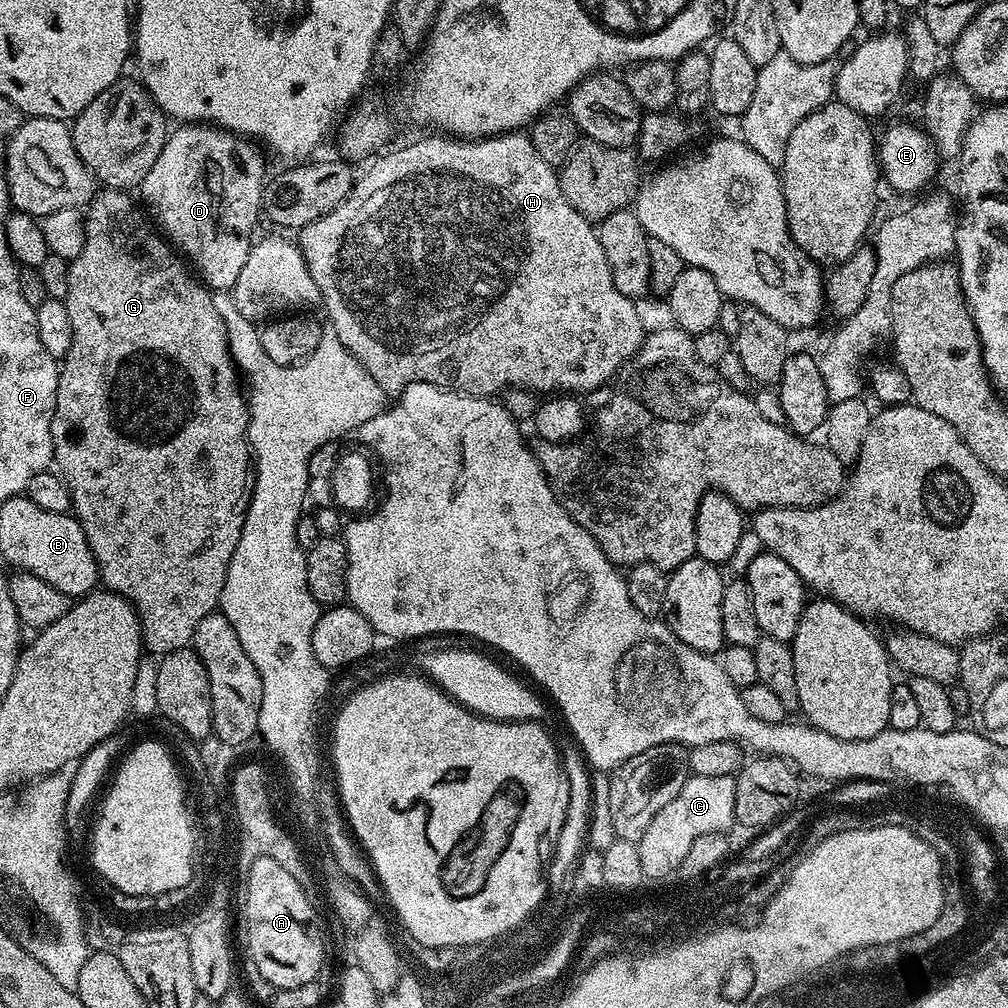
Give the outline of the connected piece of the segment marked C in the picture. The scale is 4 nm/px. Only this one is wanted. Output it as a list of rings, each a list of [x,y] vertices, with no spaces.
[[[689,775],[682,790],[674,794],[674,802],[666,802],[666,806],[662,806],[658,814],[654,814],[654,822],[650,822],[646,834],[642,834],[638,845],[642,850],[641,866],[648,868],[651,875],[661,875],[664,871],[670,870],[673,863],[680,860],[682,854],[690,854],[690,846],[694,846],[694,842],[702,838],[702,834],[727,833],[728,827],[733,827],[736,819],[735,789],[735,775],[718,778]]]

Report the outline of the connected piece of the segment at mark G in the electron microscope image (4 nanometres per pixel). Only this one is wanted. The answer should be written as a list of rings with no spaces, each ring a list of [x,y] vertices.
[[[101,187],[84,212],[86,246],[82,246],[82,254],[69,263],[68,296],[63,300],[70,314],[72,337],[70,350],[60,364],[56,409],[52,419],[52,447],[58,475],[68,488],[71,511],[82,526],[86,542],[96,559],[99,583],[107,591],[116,592],[132,603],[136,617],[140,619],[143,647],[147,651],[149,648],[153,652],[149,653],[159,658],[179,648],[189,647],[198,622],[219,609],[230,558],[238,546],[238,538],[242,538],[244,514],[254,487],[254,457],[246,439],[250,404],[245,393],[244,396],[240,393],[240,384],[236,381],[238,369],[228,348],[226,326],[222,318],[218,318],[218,309],[214,307],[212,292],[193,275],[177,249],[149,223],[137,201],[128,196],[131,195],[119,188]]]

